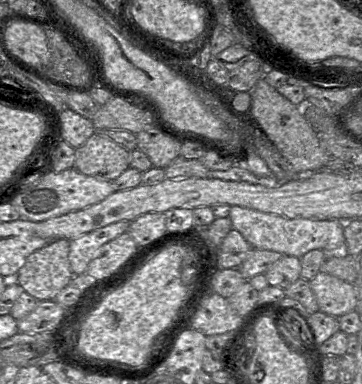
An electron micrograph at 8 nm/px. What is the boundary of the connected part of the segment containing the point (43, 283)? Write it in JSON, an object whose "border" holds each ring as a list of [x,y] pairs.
{"border":[[[51,240],[28,256],[16,282],[37,300],[53,300],[74,274],[69,262],[70,240]]]}

